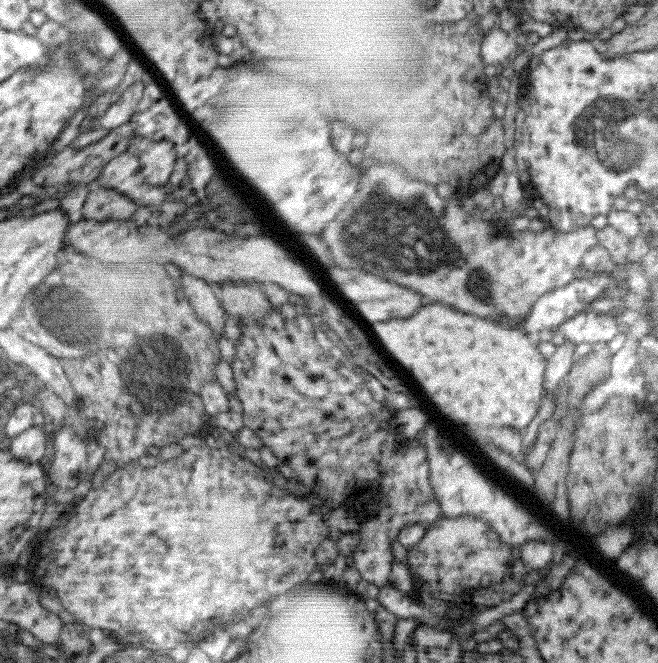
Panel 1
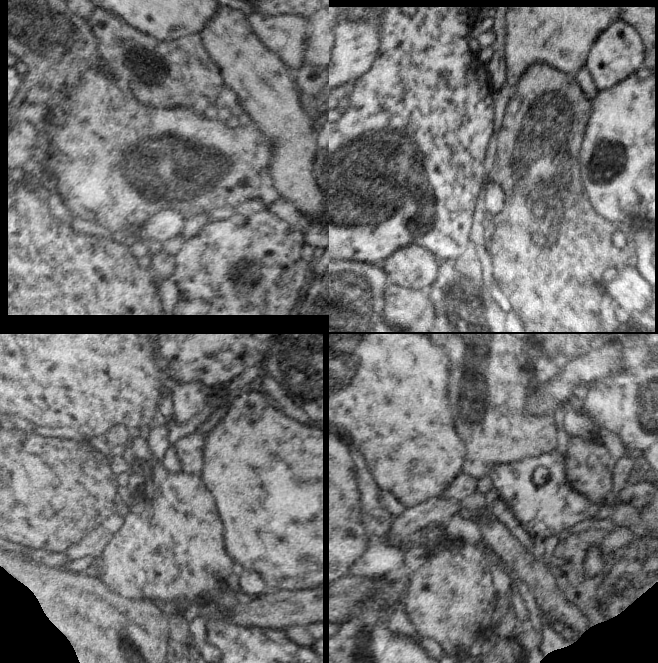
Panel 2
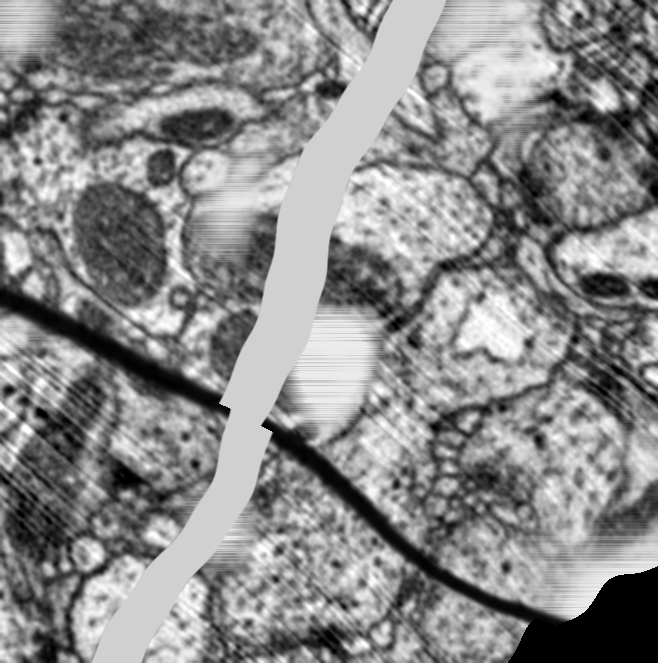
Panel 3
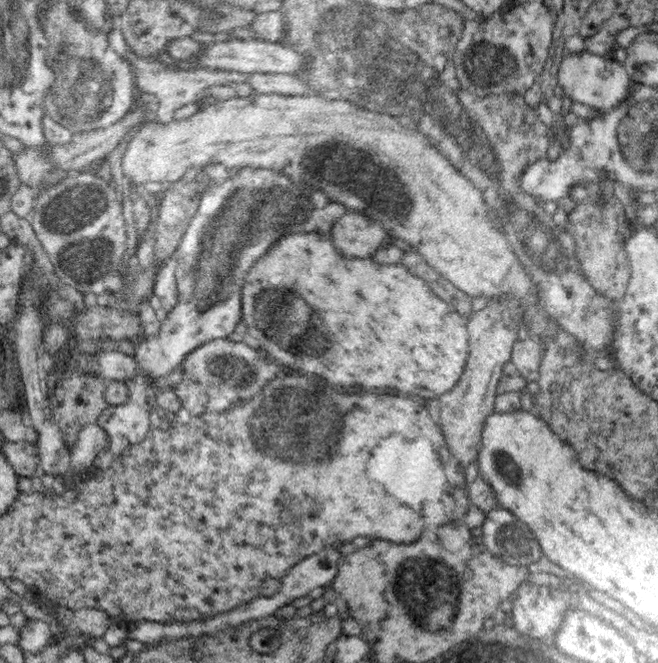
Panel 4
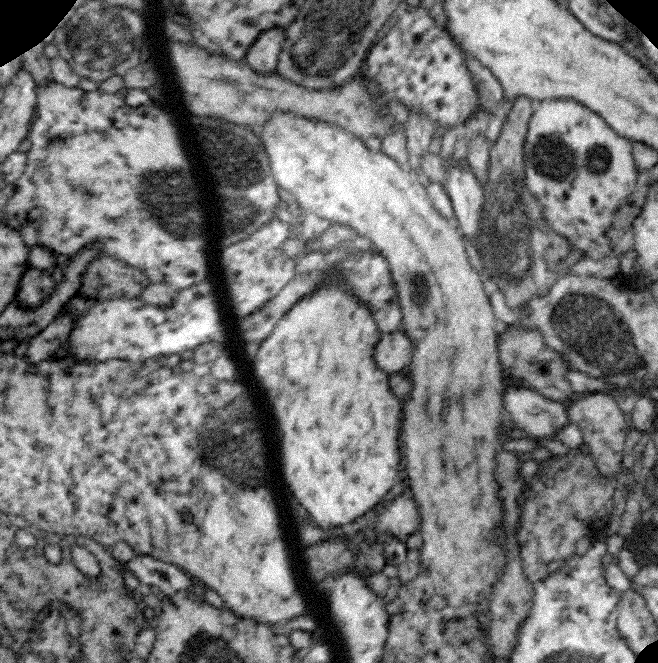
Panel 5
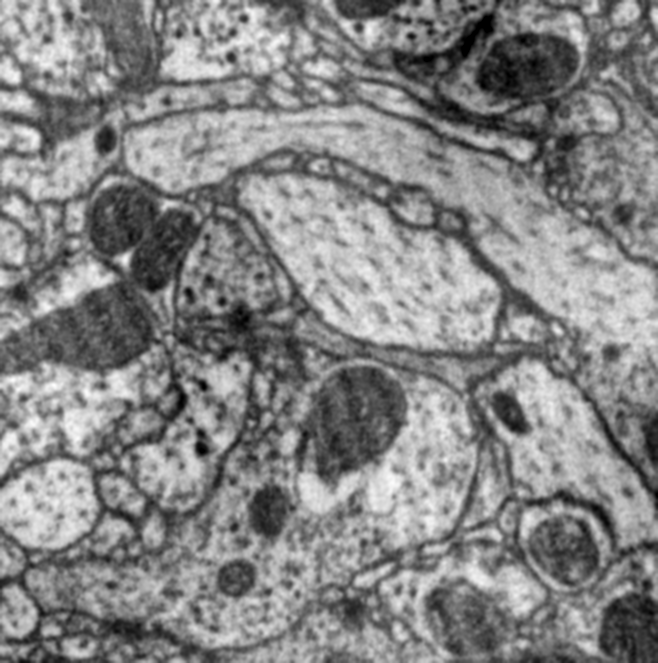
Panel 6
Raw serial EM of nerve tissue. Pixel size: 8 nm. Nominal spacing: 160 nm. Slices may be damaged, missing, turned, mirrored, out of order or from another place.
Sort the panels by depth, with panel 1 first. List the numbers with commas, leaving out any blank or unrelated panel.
1, 2, 3, 4, 5, 6

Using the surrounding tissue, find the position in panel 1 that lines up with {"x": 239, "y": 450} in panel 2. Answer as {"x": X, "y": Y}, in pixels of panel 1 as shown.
{"x": 448, "y": 461}

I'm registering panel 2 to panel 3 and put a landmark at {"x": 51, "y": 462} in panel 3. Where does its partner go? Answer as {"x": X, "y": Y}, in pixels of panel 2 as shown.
{"x": 88, "y": 50}

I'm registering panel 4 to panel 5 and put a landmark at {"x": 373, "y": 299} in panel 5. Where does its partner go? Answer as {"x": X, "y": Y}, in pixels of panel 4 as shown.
{"x": 300, "y": 205}

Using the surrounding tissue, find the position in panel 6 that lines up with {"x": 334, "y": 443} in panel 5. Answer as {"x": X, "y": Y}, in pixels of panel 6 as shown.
{"x": 444, "y": 314}

